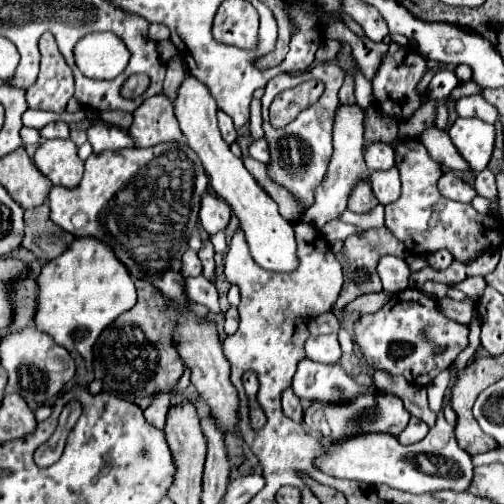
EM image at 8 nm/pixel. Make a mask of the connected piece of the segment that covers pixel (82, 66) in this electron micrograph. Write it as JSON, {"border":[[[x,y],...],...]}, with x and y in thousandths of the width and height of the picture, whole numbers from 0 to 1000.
{"border":[[[181,63],[165,71],[149,87],[145,107],[153,135],[185,159],[224,159],[256,123],[252,91],[224,63]]]}

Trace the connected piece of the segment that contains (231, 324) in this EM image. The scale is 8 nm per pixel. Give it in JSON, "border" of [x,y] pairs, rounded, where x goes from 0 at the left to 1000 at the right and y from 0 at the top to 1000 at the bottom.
{"border":[[[454,611],[446,619],[446,659],[466,663],[470,647],[474,647],[474,619],[470,619],[470,611]]]}

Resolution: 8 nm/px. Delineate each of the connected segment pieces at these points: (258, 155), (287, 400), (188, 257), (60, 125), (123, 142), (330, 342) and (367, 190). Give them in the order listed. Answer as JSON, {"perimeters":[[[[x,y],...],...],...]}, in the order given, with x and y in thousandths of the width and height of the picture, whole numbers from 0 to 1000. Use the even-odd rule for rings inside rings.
{"perimeters":[[[[526,274],[506,278],[498,286],[498,294],[494,294],[494,310],[514,317],[514,321],[522,321],[522,325],[530,325],[534,321],[534,286],[530,286],[530,278]]],[[[577,770],[569,778],[562,778],[562,817],[565,817],[565,825],[573,825],[577,833],[597,841],[597,833],[601,833],[601,798],[581,782]]],[[[371,496],[363,504],[363,532],[359,532],[359,544],[363,548],[395,548],[399,544],[399,516],[391,508],[391,500],[383,496]]],[[[101,242],[81,254],[85,274],[137,274],[137,250],[129,242]]],[[[192,242],[188,250],[181,250],[173,258],[177,270],[177,286],[185,290],[188,306],[200,306],[208,298],[244,298],[244,294],[264,294],[268,282],[260,278],[260,270],[240,258],[236,250],[224,246],[208,246],[208,242]]],[[[665,663],[657,667],[617,667],[605,679],[609,710],[637,722],[665,722],[677,710],[677,687]]],[[[720,357],[720,361],[712,361],[704,373],[700,373],[700,381],[696,381],[696,389],[692,389],[692,417],[700,417],[700,421],[732,421],[736,413],[744,413],[748,409],[748,397],[744,397],[744,389],[740,389],[740,381],[736,381],[736,369],[732,369],[732,357]]]]}

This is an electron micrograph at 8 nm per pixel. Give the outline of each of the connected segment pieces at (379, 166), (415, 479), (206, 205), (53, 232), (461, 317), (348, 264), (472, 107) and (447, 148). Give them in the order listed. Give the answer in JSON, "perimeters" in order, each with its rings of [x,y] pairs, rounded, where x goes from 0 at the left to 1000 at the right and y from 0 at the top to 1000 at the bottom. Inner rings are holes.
{"perimeters":[[[[736,286],[736,294],[724,298],[724,325],[732,341],[772,337],[784,329],[784,302],[772,286]]],[[[891,730],[871,740],[847,766],[851,808],[863,817],[867,833],[859,853],[815,885],[792,881],[780,861],[768,857],[716,857],[700,865],[685,865],[669,877],[641,873],[645,897],[625,909],[625,929],[649,944],[724,956],[736,964],[768,960],[788,972],[804,972],[815,980],[863,976],[863,972],[903,972],[927,976],[927,960],[938,944],[935,905],[919,897],[899,865],[899,845],[887,841],[879,819],[879,792],[895,752]]],[[[407,385],[399,393],[399,417],[395,417],[395,437],[415,468],[446,456],[446,448],[458,437],[458,413],[450,401],[442,401],[427,385]]],[[[81,405],[65,417],[50,421],[50,472],[46,488],[62,496],[81,516],[105,516],[109,508],[125,504],[133,488],[149,472],[141,460],[109,448],[97,437],[93,405]]],[[[875,591],[871,595],[871,611],[875,611],[875,619],[887,631],[895,631],[895,635],[903,635],[911,643],[923,643],[923,647],[935,639],[935,631],[942,623],[942,599],[938,599],[938,591],[923,591],[915,599],[903,599],[895,591]]],[[[758,448],[748,456],[732,456],[720,464],[700,464],[685,476],[681,496],[669,504],[673,520],[681,524],[681,544],[685,544],[685,563],[677,575],[677,587],[669,595],[669,611],[688,607],[692,599],[700,599],[704,591],[712,591],[716,583],[732,583],[732,579],[756,579],[756,556],[748,548],[748,520],[756,508],[772,504],[802,512],[806,506],[804,488],[798,480],[776,468],[776,460],[768,460],[768,452]]],[[[927,190],[907,202],[907,226],[919,234],[950,234],[958,242],[982,246],[986,218],[958,198],[958,190]]],[[[851,250],[835,266],[835,282],[851,298],[855,313],[875,329],[911,341],[938,341],[931,325],[919,317],[919,310],[907,302],[903,286],[891,278],[891,266],[883,258],[867,258],[863,250]]]]}

